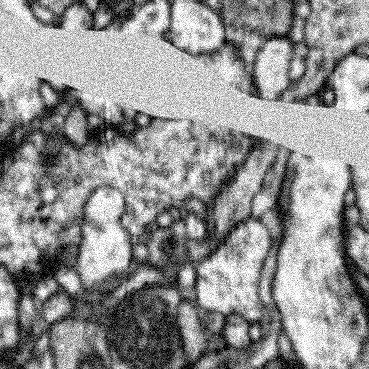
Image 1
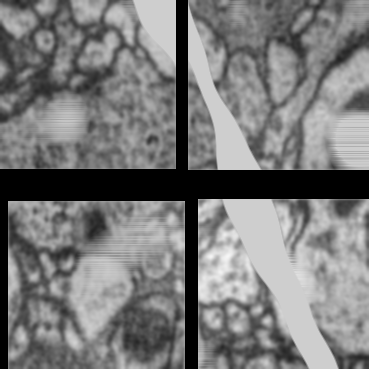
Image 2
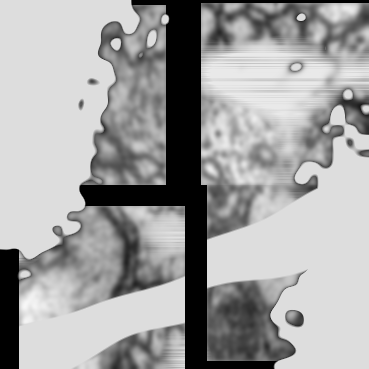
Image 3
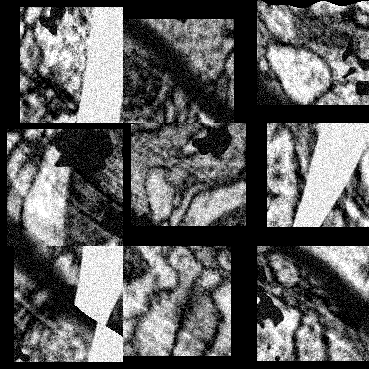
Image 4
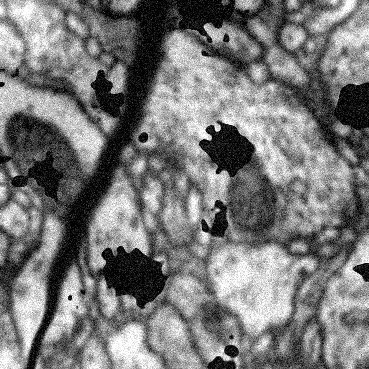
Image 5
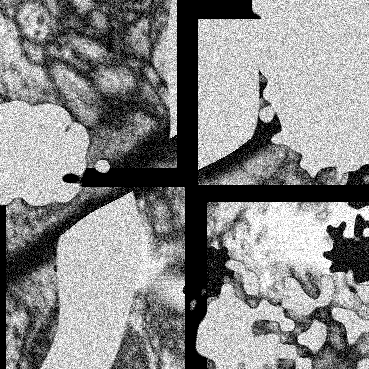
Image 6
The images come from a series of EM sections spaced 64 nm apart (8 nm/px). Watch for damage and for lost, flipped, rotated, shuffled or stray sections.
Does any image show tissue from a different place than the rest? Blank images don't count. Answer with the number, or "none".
none

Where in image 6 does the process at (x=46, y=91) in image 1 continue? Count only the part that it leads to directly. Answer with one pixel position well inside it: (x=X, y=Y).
(x=36, y=54)

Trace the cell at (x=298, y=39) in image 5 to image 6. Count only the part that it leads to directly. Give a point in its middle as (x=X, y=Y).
(x=38, y=25)

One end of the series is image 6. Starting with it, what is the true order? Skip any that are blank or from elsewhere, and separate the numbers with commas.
6, 1, 3, 2, 5, 4

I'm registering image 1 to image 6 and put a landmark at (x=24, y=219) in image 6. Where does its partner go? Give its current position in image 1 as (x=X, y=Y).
(x=24, y=235)

